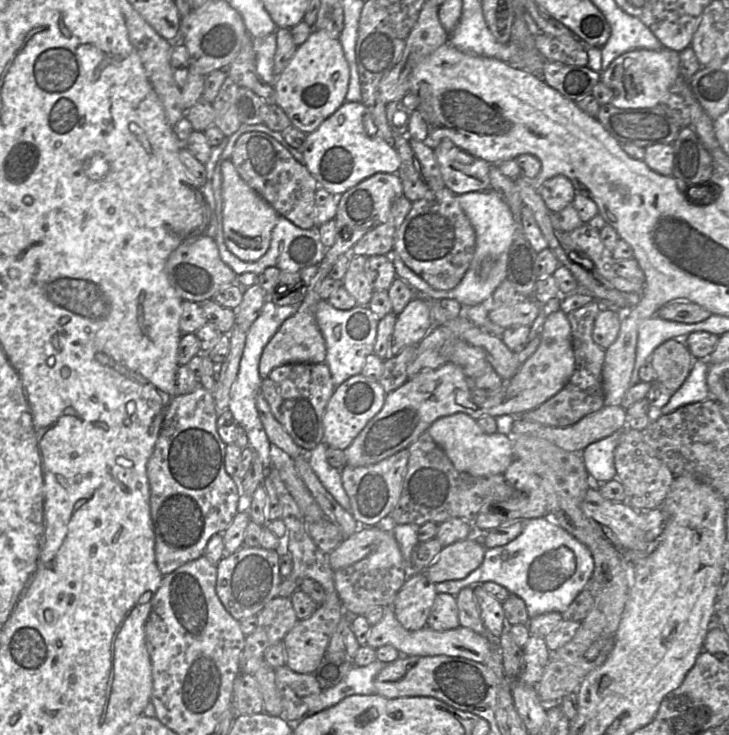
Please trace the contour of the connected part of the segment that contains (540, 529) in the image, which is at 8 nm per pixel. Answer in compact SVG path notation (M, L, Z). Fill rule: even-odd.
M549 514L523 522L524 527L518 537L506 545L486 549L482 564L464 579L435 584L437 593L456 596L465 587L495 582L524 601L530 619L547 612L562 614L566 611L589 584L594 571L591 552L554 523Z

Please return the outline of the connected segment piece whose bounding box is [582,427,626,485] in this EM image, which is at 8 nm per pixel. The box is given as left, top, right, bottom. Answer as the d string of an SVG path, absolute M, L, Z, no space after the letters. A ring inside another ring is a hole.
M626 427L588 445L582 451L584 464L593 484L602 484L616 478L614 451L625 429Z

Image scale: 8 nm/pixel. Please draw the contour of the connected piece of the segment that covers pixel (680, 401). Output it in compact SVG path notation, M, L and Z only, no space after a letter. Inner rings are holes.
M695 359L690 374L682 386L673 394L670 401L664 406L662 414L674 412L678 408L710 398L707 385L707 374L710 368L708 359Z

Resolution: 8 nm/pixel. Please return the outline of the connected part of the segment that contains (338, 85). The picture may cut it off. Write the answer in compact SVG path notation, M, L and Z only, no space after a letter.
M314 29L273 83L275 103L286 113L292 126L309 134L345 102L349 79L350 69L339 39Z

